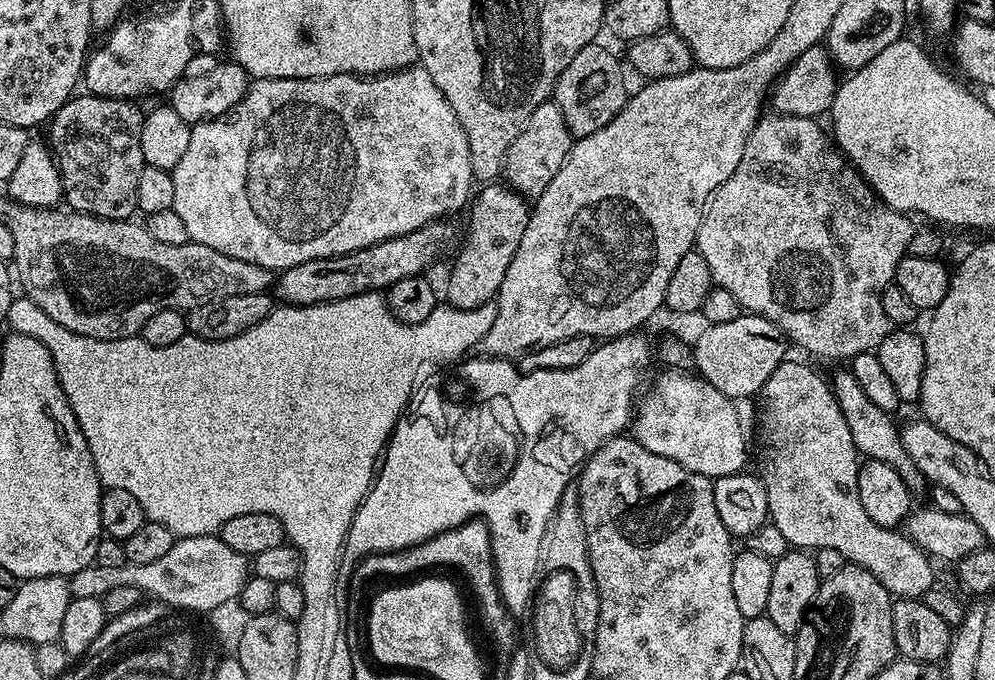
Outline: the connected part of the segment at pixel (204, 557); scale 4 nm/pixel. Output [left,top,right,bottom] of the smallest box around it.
[68,535,250,614]

